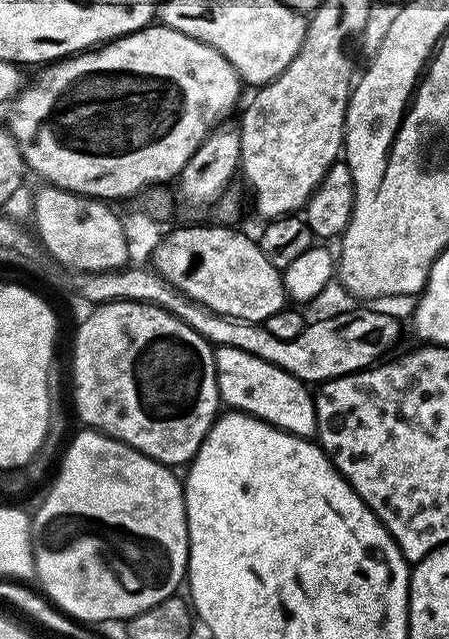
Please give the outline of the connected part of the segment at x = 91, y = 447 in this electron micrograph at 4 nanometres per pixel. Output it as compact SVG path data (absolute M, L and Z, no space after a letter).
M85 428L68 445L64 453L64 462L56 473L56 482L52 490L45 492L45 502L38 508L36 514L30 517L32 530L32 558L36 564L35 580L40 581L39 588L43 596L61 613L75 619L80 623L92 623L88 621L120 621L127 622L128 618L162 603L167 597L173 596L176 589L185 584L188 572L188 524L186 523L186 507L184 506L184 486L181 478L175 477L173 470L161 461L150 459L142 455L134 447L130 447L121 441L115 441L104 433L98 433L94 429Z

